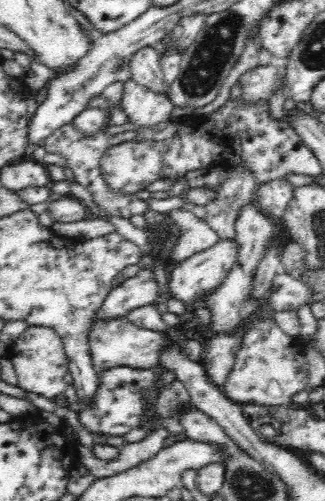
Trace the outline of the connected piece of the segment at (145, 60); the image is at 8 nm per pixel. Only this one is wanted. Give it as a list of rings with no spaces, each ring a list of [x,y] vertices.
[[[154,47],[141,49],[130,57],[132,80],[143,87],[168,95],[169,88],[163,79],[163,70],[160,64],[159,53]]]

